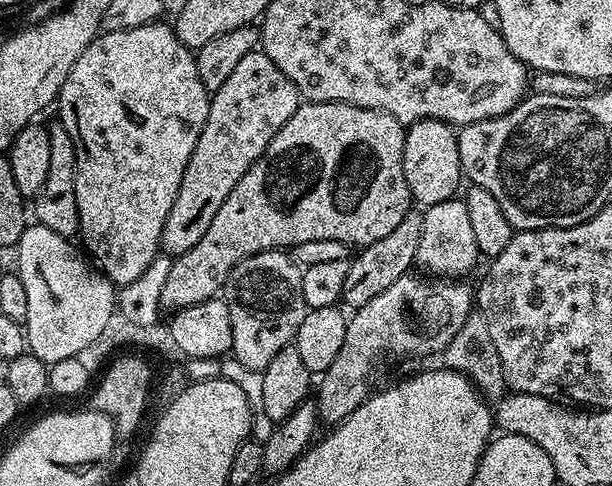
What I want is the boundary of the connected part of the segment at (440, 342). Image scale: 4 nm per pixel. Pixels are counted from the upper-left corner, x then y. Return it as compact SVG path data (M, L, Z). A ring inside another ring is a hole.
M415 273L402 275L385 293L377 293L373 301L365 301L365 305L354 308L350 312L347 328L345 329L345 342L333 360L333 365L325 369L317 383L317 402L319 404L319 418L324 424L334 425L340 423L353 409L362 405L372 390L371 378L375 375L375 367L382 365L387 355L396 355L403 359L406 355L435 355L438 356L449 341L453 340L465 319L477 303L477 291L459 277L422 277L418 279Z

